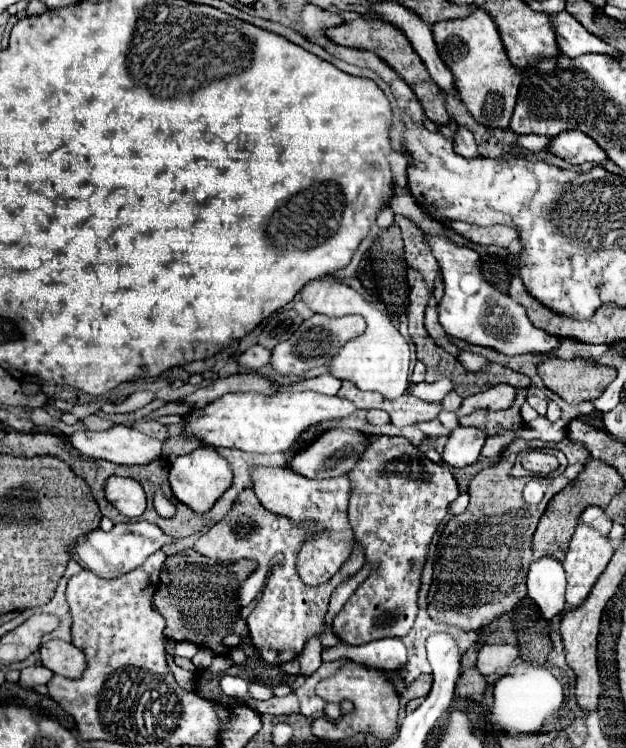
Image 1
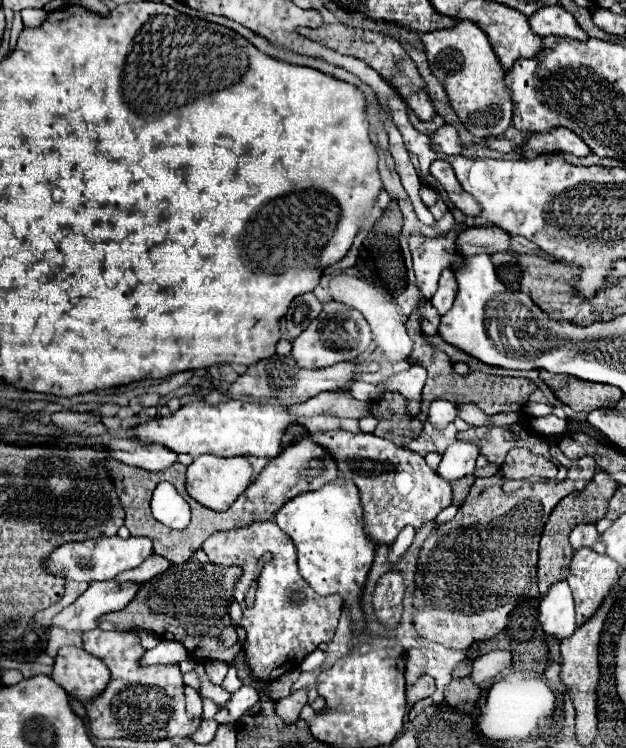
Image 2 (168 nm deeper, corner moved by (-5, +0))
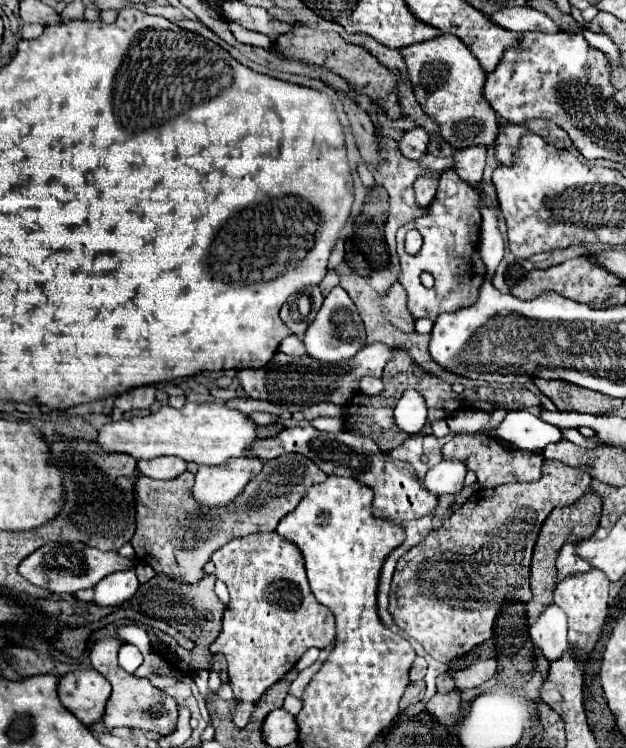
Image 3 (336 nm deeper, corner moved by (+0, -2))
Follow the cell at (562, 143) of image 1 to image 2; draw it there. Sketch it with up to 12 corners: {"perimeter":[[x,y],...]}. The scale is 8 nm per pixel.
{"perimeter":[[572,130],[532,134],[526,158],[542,154],[588,156],[592,150]]}

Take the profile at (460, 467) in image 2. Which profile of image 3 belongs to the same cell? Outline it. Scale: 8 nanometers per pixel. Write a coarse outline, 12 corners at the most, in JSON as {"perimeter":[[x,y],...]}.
{"perimeter":[[439,462],[425,474],[435,496],[463,490],[465,464]]}

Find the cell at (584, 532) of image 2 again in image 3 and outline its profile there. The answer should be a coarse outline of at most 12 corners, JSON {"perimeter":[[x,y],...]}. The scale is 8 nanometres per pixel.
{"perimeter":[[565,544],[557,558],[557,582],[591,570],[589,562],[573,556],[575,544]]}

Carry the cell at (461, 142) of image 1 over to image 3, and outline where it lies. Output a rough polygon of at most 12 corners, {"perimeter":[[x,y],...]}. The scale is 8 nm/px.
{"perimeter":[[421,128],[403,134],[397,148],[407,158],[427,152],[429,134]]}

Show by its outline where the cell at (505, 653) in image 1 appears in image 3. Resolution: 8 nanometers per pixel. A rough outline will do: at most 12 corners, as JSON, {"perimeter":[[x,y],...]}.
{"perimeter":[[495,658],[453,672],[457,690],[477,688],[497,670]]}

